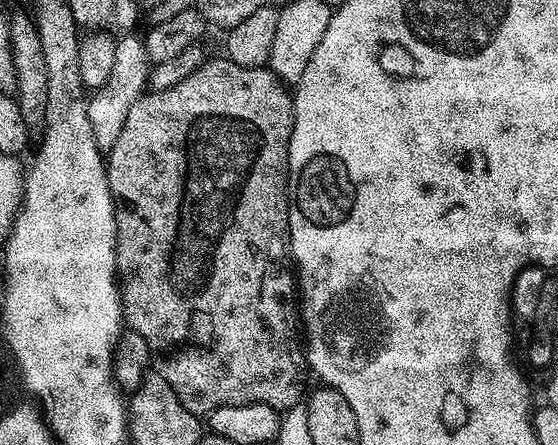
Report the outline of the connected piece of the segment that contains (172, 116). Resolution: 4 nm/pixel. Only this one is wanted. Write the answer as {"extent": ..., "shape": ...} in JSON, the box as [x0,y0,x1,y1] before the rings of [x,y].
{"extent":[106,56,306,416],"shape":[[[220,56],[213,62],[212,59],[205,60],[194,73],[186,76],[186,80],[174,84],[174,88],[153,89],[151,93],[142,93],[130,108],[126,124],[122,124],[122,133],[118,140],[114,140],[114,148],[106,154],[108,187],[112,203],[116,206],[116,276],[123,321],[128,330],[138,332],[138,336],[146,340],[151,369],[160,374],[170,388],[174,388],[178,400],[190,413],[207,416],[223,406],[238,404],[266,404],[287,412],[306,394],[306,350],[298,333],[298,282],[290,261],[288,240],[288,149],[296,115],[293,95],[271,68],[242,68],[226,56]]]}

